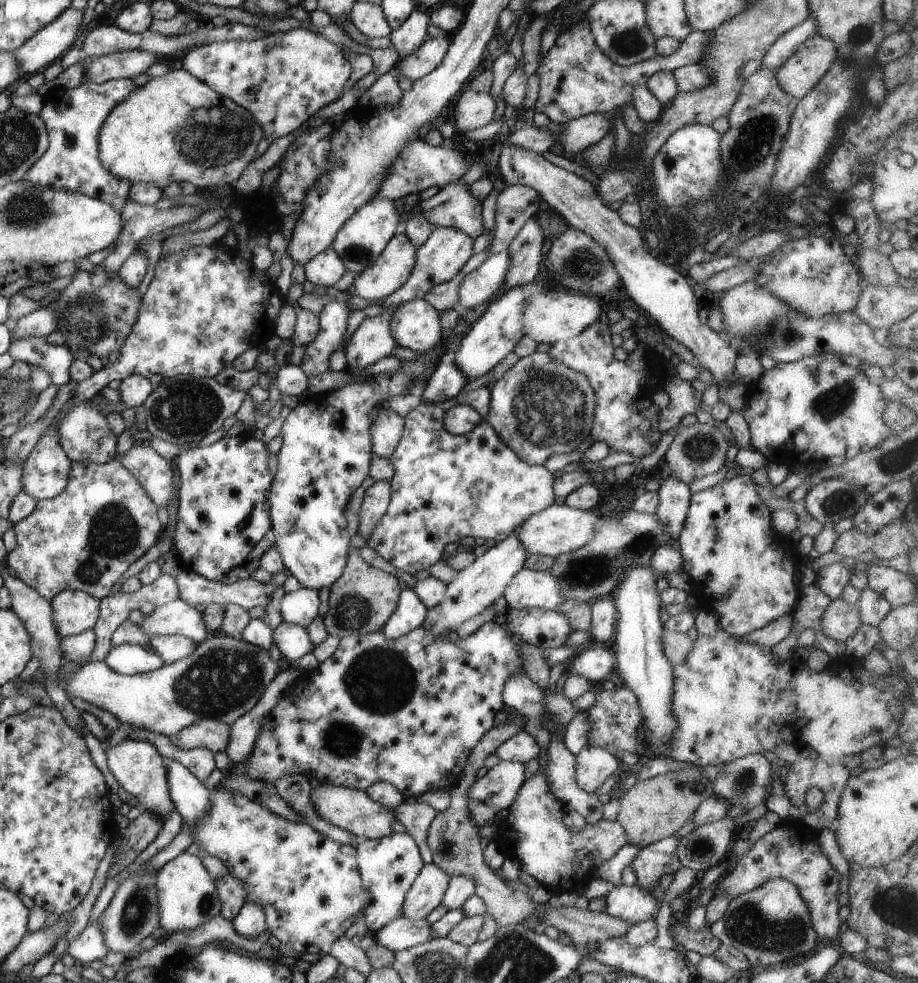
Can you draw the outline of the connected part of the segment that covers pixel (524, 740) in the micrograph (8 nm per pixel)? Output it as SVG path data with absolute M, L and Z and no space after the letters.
M518 731L505 740L495 753L501 761L514 761L524 765L532 758L538 759L541 752L541 746L536 743L535 736L531 736L528 731Z

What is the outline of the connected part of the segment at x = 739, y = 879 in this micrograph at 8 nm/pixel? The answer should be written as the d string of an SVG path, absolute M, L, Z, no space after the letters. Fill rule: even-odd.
M776 826L765 834L736 863L736 867L717 885L716 892L724 892L731 900L744 893L752 892L770 879L786 879L792 881L804 902L808 905L814 930L822 941L836 941L840 934L842 921L838 917L838 890L841 874L830 863L822 852L822 848L814 842L814 838L802 836L794 828Z

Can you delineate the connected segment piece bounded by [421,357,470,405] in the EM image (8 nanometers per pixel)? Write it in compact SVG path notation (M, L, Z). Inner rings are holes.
M451 357L442 359L431 372L421 392L426 405L441 403L454 398L470 379L456 366Z

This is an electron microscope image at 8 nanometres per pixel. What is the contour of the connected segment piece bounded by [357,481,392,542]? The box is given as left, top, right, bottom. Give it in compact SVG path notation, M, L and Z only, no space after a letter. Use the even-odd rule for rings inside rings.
M376 481L365 490L365 497L359 512L359 527L357 534L367 542L371 538L376 525L387 511L391 501L391 483Z

